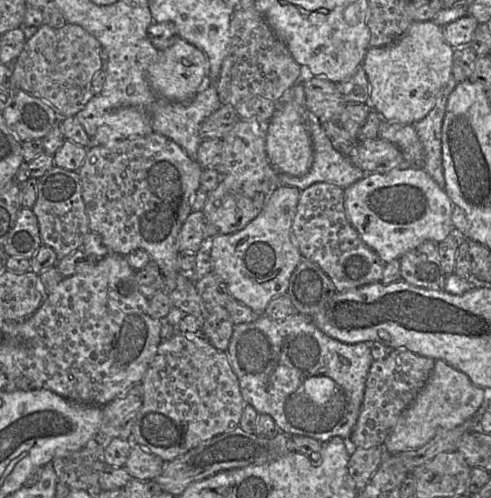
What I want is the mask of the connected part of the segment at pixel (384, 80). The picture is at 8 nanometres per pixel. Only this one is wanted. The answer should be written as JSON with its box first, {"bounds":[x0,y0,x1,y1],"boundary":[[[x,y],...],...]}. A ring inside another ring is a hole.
{"bounds":[362,21,454,124],"boundary":[[[434,21],[412,22],[394,43],[369,48],[362,67],[369,82],[369,102],[386,121],[415,124],[434,107],[452,76],[454,48],[446,41],[443,27]]]}

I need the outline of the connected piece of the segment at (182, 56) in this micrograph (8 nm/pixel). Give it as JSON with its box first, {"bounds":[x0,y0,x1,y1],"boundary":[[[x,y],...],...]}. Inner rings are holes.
{"bounds":[147,37,209,102],"boundary":[[[179,37],[170,47],[159,50],[158,57],[149,66],[147,77],[153,91],[160,97],[173,102],[189,102],[209,72],[206,54],[195,45]]]}

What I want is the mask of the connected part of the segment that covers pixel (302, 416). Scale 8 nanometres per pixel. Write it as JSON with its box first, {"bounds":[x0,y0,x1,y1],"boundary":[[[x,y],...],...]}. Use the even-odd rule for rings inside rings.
{"bounds":[226,313,374,444],"boundary":[[[294,313],[282,320],[261,315],[250,323],[234,325],[226,350],[244,401],[259,414],[268,414],[289,436],[307,436],[324,444],[332,437],[349,438],[360,413],[365,383],[374,359],[365,342],[346,344],[323,333],[305,315]]]}

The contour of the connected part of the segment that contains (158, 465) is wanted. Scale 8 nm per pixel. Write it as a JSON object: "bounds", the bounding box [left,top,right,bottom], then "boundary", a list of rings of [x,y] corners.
{"bounds":[125,443,166,480],"boundary":[[[132,443],[125,468],[132,478],[154,480],[162,473],[166,462],[137,443]]]}

